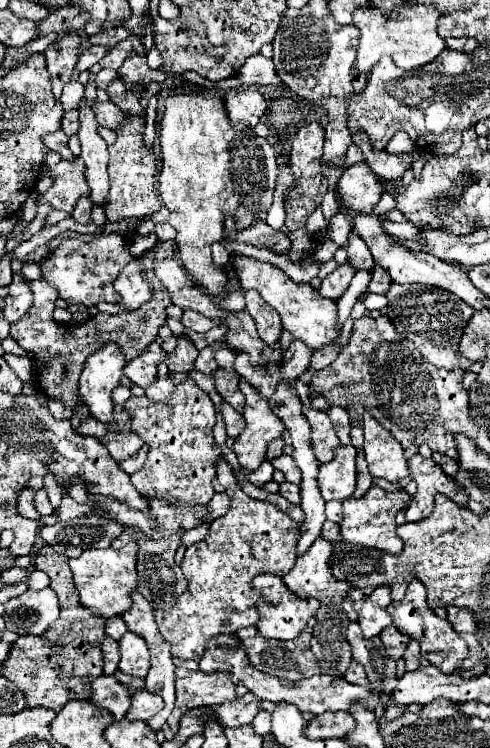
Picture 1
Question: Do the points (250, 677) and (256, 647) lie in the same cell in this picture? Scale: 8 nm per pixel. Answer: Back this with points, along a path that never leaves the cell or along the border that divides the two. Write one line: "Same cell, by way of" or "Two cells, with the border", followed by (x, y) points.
Two cells, with the border (241, 641), (241, 647), (246, 651), (250, 664), (254, 668), (261, 670), (264, 674), (290, 682), (305, 680), (315, 675), (330, 675), (332, 677)

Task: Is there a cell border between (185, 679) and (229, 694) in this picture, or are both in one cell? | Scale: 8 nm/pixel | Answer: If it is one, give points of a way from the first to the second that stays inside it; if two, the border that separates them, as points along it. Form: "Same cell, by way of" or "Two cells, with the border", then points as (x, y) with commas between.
Same cell, by way of (206, 689)

